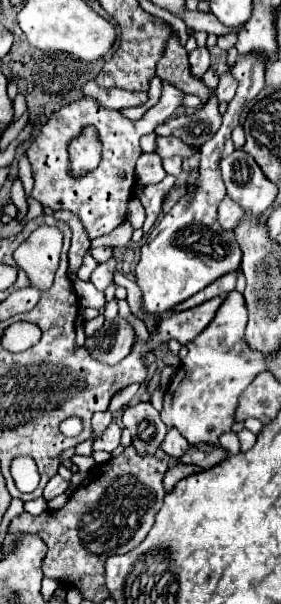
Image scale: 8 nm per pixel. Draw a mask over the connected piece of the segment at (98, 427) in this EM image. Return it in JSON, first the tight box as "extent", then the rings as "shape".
{"extent":[91,409,113,441],"shape":[[[108,409],[104,412],[95,413],[91,419],[94,436],[94,439],[91,440],[94,441],[96,438],[101,436],[101,434],[103,434],[103,432],[107,429],[107,426],[109,426],[112,422],[112,419],[113,415]]]}

